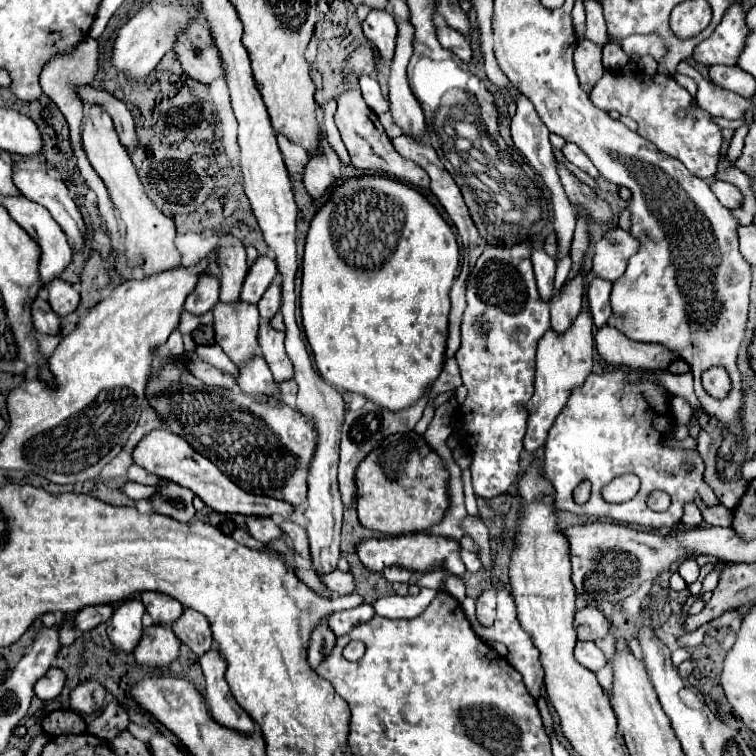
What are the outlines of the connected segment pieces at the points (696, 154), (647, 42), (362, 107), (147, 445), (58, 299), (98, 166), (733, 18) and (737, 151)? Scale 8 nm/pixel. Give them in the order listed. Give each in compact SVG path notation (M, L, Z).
M605 70L601 80L591 90L591 102L605 112L617 110L633 118L645 140L653 142L663 154L681 160L691 174L697 178L711 178L717 172L717 164L721 158L723 134L721 128L711 120L711 114L695 108L683 120L675 116L679 108L689 108L693 96L677 84L675 78L661 78L661 74L645 74L641 70L633 70L631 74L623 74L621 70Z
M633 34L629 38L625 38L621 42L623 50L627 54L635 52L639 56L651 54L657 62L661 62L661 54L665 54L665 42L661 42L661 38L657 38L657 34Z
M349 88L339 96L339 106L335 112L335 124L341 132L341 138L349 150L351 162L355 168L363 170L365 174L387 174L389 178L397 178L405 184L413 184L423 194L429 194L429 176L421 170L415 162L405 160L391 144L389 136L385 134L377 114L365 104L359 88Z
M153 430L151 434L147 434L137 444L133 458L147 472L167 478L183 488L193 490L215 512L239 512L245 516L273 516L273 514L289 516L289 514L293 514L293 506L289 506L287 502L281 502L281 500L275 500L269 496L255 496L255 494L241 490L239 486L235 486L209 458L205 458L203 454L193 450L189 446L189 442L185 442L181 436L177 436L169 430Z
M53 280L51 284L45 284L49 290L49 304L59 316L67 316L77 310L79 306L79 292L65 280Z
M99 104L87 106L85 126L83 126L83 146L87 152L87 158L95 172L103 178L111 200L119 212L119 218L125 224L125 236L127 236L127 260L131 264L141 264L143 272L155 274L169 268L175 268L181 264L181 254L175 248L175 224L171 218L161 214L161 210L155 208L155 204L143 194L143 186L139 182L139 176L135 172L135 166L125 152L123 144L117 138L117 132L113 128L113 122L109 114Z
M733 2L725 18L719 22L715 32L693 50L693 60L713 66L713 64L727 64L735 66L737 58L741 56L741 48L745 48L745 38L751 32L745 24L745 10L741 2Z
M743 126L738 128L734 132L734 136L730 141L729 148L727 150L727 159L731 165L734 165L736 160L740 157L744 146L745 136L748 134L749 127Z

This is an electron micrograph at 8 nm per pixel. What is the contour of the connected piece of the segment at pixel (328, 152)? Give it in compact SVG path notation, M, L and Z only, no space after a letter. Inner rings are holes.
M327 140L321 142L321 148L325 150L323 156L313 156L309 158L309 164L305 168L305 190L309 192L311 198L319 200L327 190L335 188L341 176L341 162L335 154L335 150L329 146Z

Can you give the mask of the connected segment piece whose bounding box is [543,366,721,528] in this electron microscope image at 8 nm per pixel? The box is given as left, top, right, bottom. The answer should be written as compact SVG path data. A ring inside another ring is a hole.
M615 366L601 374L591 372L581 386L573 388L567 406L551 426L545 444L543 470L545 478L549 478L555 486L555 508L569 510L591 520L661 528L679 524L683 516L683 504L695 502L697 494L705 506L721 504L713 488L705 482L705 462L699 450L671 448L665 444L673 426L675 418L671 414L671 394L651 378L643 378L643 372L623 366ZM683 460L691 460L695 470L685 472L681 468ZM611 466L619 466L619 470L613 470L613 478L627 472L639 476L641 488L633 500L621 504L609 504L603 500L601 488L611 482ZM585 480L589 480L593 486L591 498L587 504L577 506L573 502L573 490ZM655 490L667 492L671 496L671 506L663 512L655 512L647 506L647 498Z

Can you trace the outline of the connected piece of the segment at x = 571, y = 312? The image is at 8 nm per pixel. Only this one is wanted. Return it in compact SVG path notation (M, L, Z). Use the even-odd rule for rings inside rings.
M579 270L551 300L551 326L557 332L565 332L577 318L585 296L585 272Z

